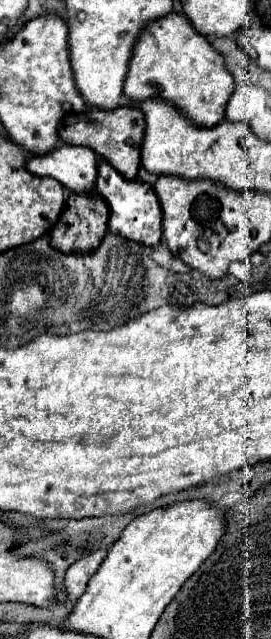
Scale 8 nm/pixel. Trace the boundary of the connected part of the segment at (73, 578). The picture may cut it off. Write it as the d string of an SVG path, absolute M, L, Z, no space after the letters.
M107 548L95 550L91 554L85 554L83 558L79 558L65 574L65 592L71 604L75 604L81 594L87 588L87 580L93 576L93 572L99 568L99 564L103 562L103 558L107 556Z

